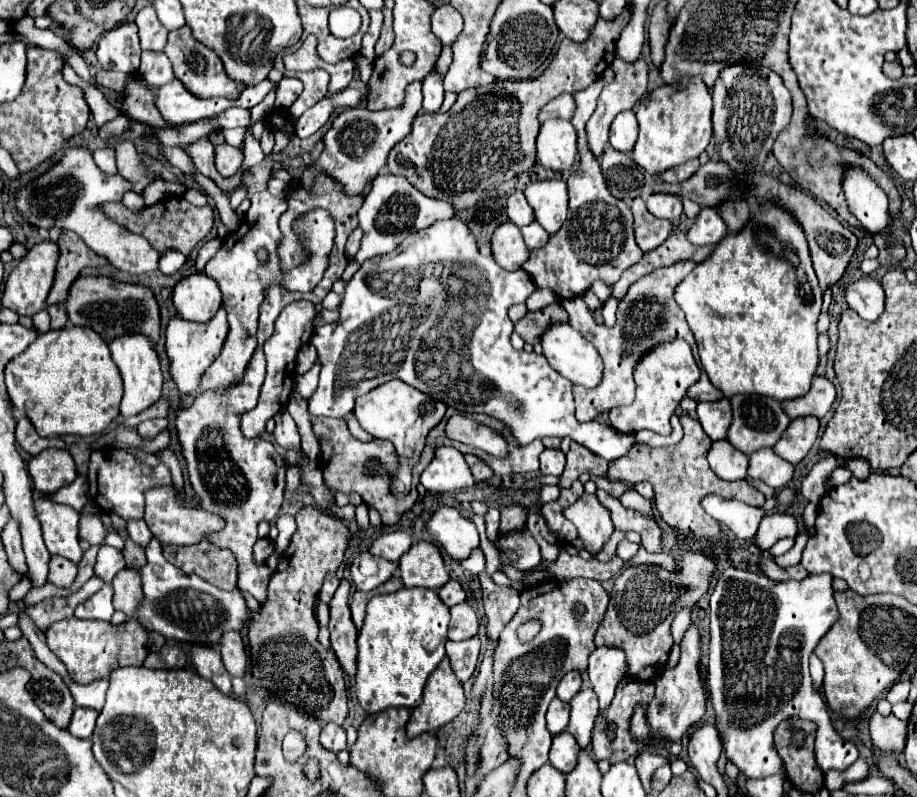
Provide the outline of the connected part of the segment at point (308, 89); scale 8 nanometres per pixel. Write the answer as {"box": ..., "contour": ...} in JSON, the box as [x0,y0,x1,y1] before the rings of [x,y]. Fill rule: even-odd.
{"box":[289,71,329,119],"contour":[[[307,71],[307,73],[291,73],[291,77],[299,77],[303,81],[304,89],[295,103],[290,107],[289,112],[298,119],[307,109],[313,107],[321,97],[327,95],[327,83],[329,73],[327,71]]]}

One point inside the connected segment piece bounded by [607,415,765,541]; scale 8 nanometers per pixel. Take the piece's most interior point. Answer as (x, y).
(680, 474)

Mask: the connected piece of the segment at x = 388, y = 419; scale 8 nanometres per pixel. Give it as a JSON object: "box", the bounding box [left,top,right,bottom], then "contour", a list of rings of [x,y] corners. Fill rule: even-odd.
{"box":[353,379,447,495],"contour":[[[395,379],[357,397],[353,413],[357,415],[361,427],[365,431],[369,431],[373,437],[391,441],[395,445],[397,455],[399,455],[399,473],[391,485],[393,495],[407,495],[409,493],[413,463],[417,463],[417,459],[421,459],[425,439],[427,439],[429,431],[443,419],[445,411],[447,411],[447,405],[441,403],[439,399],[433,399],[431,395],[421,393],[421,391],[413,389],[411,385],[407,385],[403,381],[395,381]]]}

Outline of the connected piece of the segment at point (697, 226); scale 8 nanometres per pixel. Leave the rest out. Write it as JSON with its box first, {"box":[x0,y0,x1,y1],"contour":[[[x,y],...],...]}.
{"box":[689,207,727,245],"contour":[[[709,207],[701,209],[693,227],[689,229],[689,241],[693,245],[719,243],[725,235],[727,235],[725,221],[721,219],[721,215],[717,215],[715,209],[709,209]]]}

